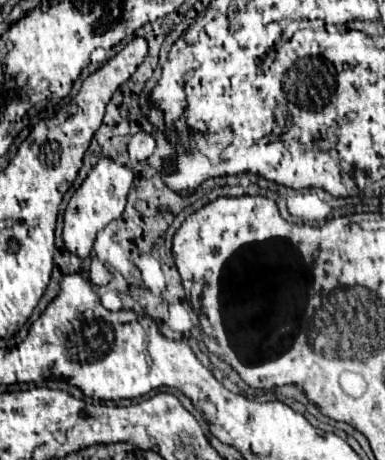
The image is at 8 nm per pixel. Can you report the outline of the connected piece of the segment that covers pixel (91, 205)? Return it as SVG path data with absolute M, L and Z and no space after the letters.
M107 157L99 159L99 163L91 169L87 179L81 183L81 187L73 193L73 197L69 199L65 213L63 213L63 241L71 253L75 253L79 257L89 255L97 231L101 231L113 219L121 217L131 185L133 185L131 169L127 169L125 165L119 165Z

